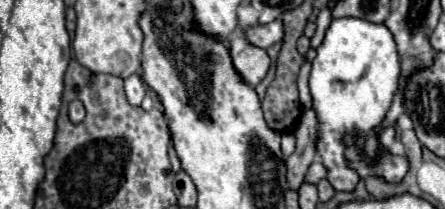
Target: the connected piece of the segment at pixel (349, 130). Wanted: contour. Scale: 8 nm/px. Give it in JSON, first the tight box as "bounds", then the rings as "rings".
{"bounds":[310,17,400,193],"rings":[[[344,17],[334,19],[326,31],[324,43],[318,47],[316,59],[310,71],[310,95],[312,109],[318,119],[316,155],[328,169],[326,179],[334,191],[354,193],[362,179],[356,169],[350,167],[346,155],[346,137],[354,137],[354,147],[364,151],[366,139],[376,133],[376,127],[384,123],[384,117],[398,91],[400,79],[400,55],[392,35],[384,25],[372,25],[364,19]]]}

